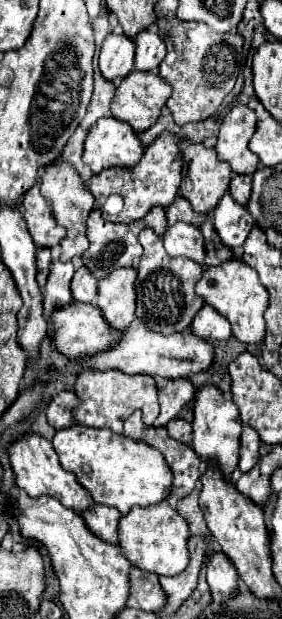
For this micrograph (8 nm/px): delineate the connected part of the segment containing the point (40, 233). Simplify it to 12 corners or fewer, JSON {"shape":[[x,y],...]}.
{"shape":[[38,182],[20,212],[34,240],[38,286],[44,288],[50,250],[58,254],[66,230],[56,224]]}

